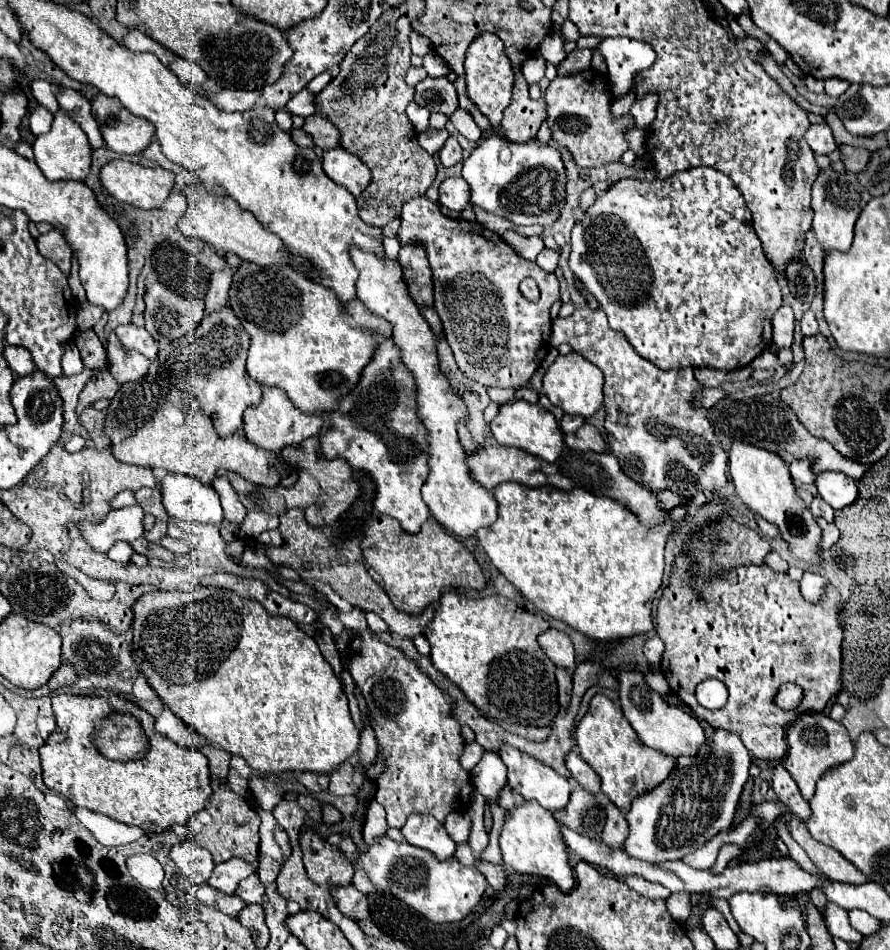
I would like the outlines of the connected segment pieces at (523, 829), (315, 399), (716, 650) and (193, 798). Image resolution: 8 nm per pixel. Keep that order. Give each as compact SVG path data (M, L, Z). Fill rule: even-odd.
M526 801L524 805L506 813L504 829L500 835L500 849L506 867L510 865L516 873L522 875L538 875L550 879L560 891L568 893L576 885L574 869L570 865L570 851L564 845L560 825L552 817L550 811L540 807L536 801Z
M244 261L234 271L230 287L230 309L250 335L250 353L246 365L248 375L258 385L282 389L290 397L294 407L298 407L302 413L338 409L338 399L358 383L362 369L372 357L376 341L372 339L370 329L376 329L382 335L392 333L392 325L370 312L358 299L342 307L332 291L312 283L306 275L292 269L290 265L262 267Z
M680 555L680 557L676 559L676 563L674 563L674 571L672 571L672 575L670 575L670 583L668 583L668 587L664 587L662 597L660 597L660 603L658 603L656 631L658 631L658 637L664 641L664 655L662 655L660 671L662 671L662 675L666 677L668 685L670 685L670 691L672 691L676 697L680 697L686 705L690 705L692 711L694 711L700 719L708 721L714 729L726 729L726 731L730 731L730 733L736 733L736 735L742 739L742 743L746 745L746 749L750 751L752 757L756 757L756 759L768 759L768 761L778 761L778 759L784 757L784 753L786 753L786 749L788 749L786 739L784 739L786 727L788 727L800 713L804 713L804 711L822 711L822 709L826 707L826 703L830 701L830 697L836 695L836 693L840 691L840 687L842 687L842 677L840 677L842 625L840 625L840 621L838 621L838 613L840 613L840 609L842 609L840 593L838 593L838 589L828 587L824 601L822 601L820 605L810 605L810 603L806 603L806 601L802 599L800 589L798 589L798 581L790 579L790 577L784 575L784 573L772 571L768 565L760 565L760 567L738 567L738 569L732 569L732 571L726 573L726 577L724 577L722 581L714 581L714 583L710 583L710 585L700 585L700 587L702 587L702 593L696 595L698 589L692 589L692 587L690 587L688 567L690 567L690 561L686 561L686 557ZM708 677L720 679L720 681L728 687L728 693L730 693L728 703L726 703L722 709L718 709L718 711L708 711L708 709L704 709L704 707L696 701L696 697L694 697L696 685L698 685L700 681L708 679ZM782 683L796 683L796 685L800 685L800 687L804 689L804 699L802 699L802 703L800 703L794 711L784 711L784 709L780 709L780 707L774 703L774 697L776 697L776 693L778 693L778 689L780 689Z
M54 695L52 709L56 729L40 747L44 783L64 795L76 807L86 807L108 815L114 821L136 825L146 833L162 833L172 825L186 825L196 811L206 807L212 795L208 759L194 749L184 749L154 729L154 717L138 705L124 701L124 713L132 715L148 737L148 751L136 761L112 761L104 757L92 741L92 729L100 721L118 713L106 697Z

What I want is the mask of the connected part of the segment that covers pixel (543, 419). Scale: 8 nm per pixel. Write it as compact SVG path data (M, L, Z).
M516 399L516 401L508 401L508 403L500 405L496 419L490 423L490 433L500 445L518 447L518 449L522 449L534 457L540 457L548 463L556 461L564 447L562 431L560 431L558 421L554 419L554 415L550 411L546 411L542 405L538 405L538 403L532 405L524 399Z

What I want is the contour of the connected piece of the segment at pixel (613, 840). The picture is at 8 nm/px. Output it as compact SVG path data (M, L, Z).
M608 803L606 805L606 825L604 825L604 831L602 831L602 843L608 847L608 849L622 849L622 843L626 839L626 833L628 833L628 823L624 819L624 813L614 805L614 803Z

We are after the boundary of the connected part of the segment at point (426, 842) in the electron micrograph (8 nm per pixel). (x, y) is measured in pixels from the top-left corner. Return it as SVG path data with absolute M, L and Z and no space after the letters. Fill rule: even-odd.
M428 813L410 815L400 831L410 845L432 851L440 861L452 857L456 851L456 843L448 837L444 823Z

